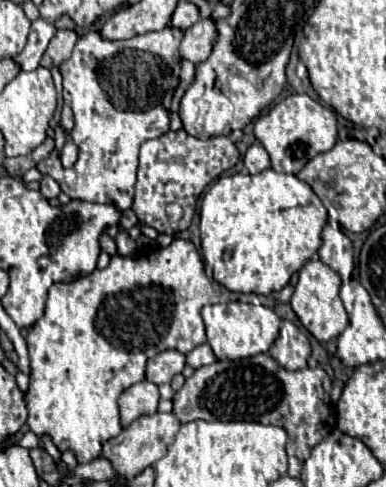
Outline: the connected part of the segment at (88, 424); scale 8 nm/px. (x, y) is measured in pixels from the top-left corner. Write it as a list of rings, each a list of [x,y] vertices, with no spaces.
[[[173,239],[173,243],[167,245],[167,247],[161,247],[161,249],[155,249],[146,254],[135,255],[135,257],[113,255],[111,263],[105,269],[95,269],[93,273],[89,273],[85,277],[79,277],[79,279],[73,279],[73,281],[53,283],[51,289],[49,289],[45,315],[31,327],[31,331],[27,335],[27,347],[29,347],[29,359],[31,359],[31,375],[29,375],[31,379],[29,379],[29,391],[25,395],[25,403],[27,403],[27,409],[29,409],[29,419],[27,419],[29,429],[33,433],[37,433],[39,437],[43,433],[49,433],[59,451],[73,449],[79,463],[89,463],[89,461],[97,459],[101,455],[103,443],[107,439],[115,437],[117,433],[121,433],[117,397],[127,387],[131,387],[131,385],[145,379],[145,363],[147,363],[149,357],[155,357],[157,353],[167,351],[167,349],[175,349],[179,353],[189,353],[197,345],[205,343],[205,325],[203,325],[203,319],[201,319],[201,309],[205,305],[211,305],[215,299],[217,299],[217,293],[213,291],[213,285],[205,275],[201,255],[199,255],[197,247],[187,239]]]

